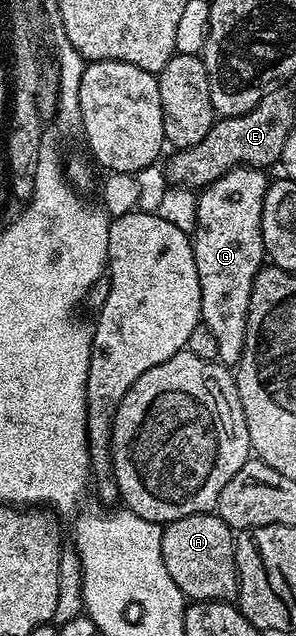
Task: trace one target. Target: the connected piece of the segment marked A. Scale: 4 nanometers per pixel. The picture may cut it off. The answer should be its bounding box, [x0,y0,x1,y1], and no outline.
[162,514,238,601]

